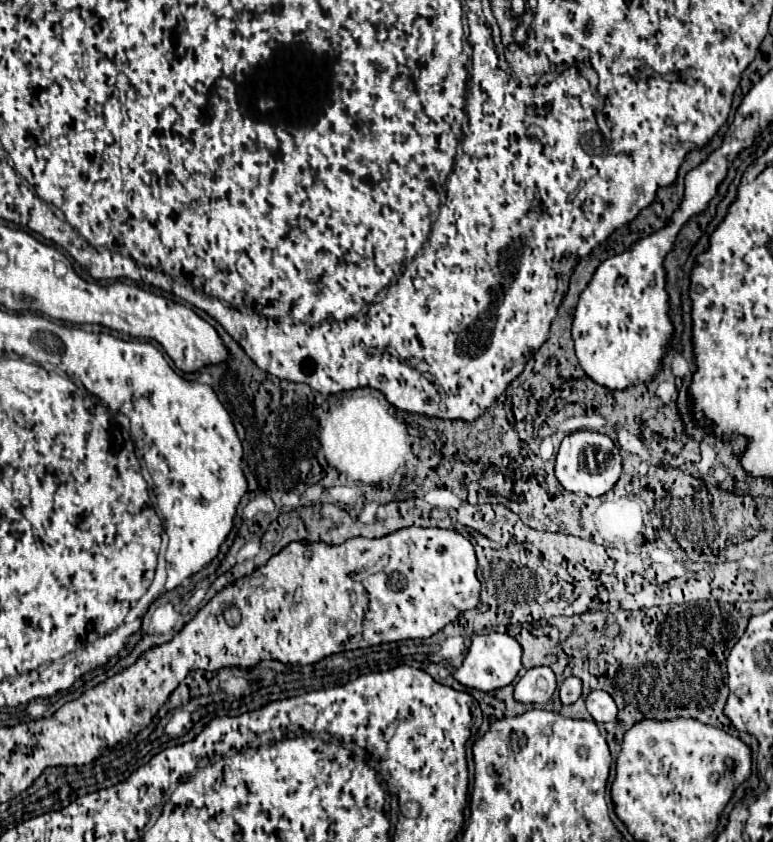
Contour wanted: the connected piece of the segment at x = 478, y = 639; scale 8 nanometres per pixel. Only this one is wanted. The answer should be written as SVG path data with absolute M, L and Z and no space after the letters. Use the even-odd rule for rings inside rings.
M503 633L473 635L471 647L463 659L463 665L455 671L455 679L461 685L465 685L469 689L477 689L477 691L501 689L501 687L513 683L513 679L521 671L521 651L523 651L521 645L511 635L503 635Z

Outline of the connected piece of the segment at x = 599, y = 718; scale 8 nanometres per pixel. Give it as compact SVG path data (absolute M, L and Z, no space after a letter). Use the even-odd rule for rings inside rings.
M591 691L587 697L587 711L597 723L609 723L617 717L617 705L605 691Z

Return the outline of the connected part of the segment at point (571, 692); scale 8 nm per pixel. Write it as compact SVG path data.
M577 677L565 679L565 681L561 683L561 687L559 687L559 695L561 695L563 705L575 703L575 701L581 697L581 679L577 679Z

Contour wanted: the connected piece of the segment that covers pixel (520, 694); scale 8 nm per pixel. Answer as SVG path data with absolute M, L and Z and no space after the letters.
M549 667L529 669L515 685L515 699L527 705L543 705L555 691L555 673Z

